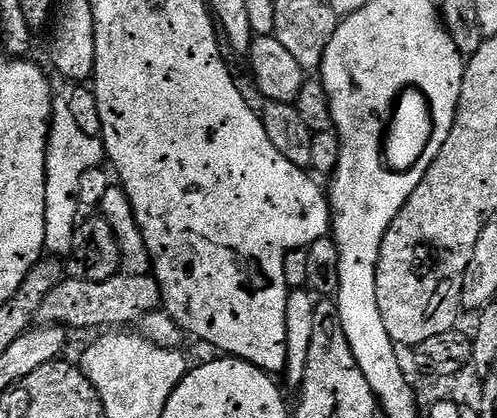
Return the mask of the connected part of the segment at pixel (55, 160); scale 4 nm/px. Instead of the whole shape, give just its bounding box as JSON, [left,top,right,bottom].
[45,97,105,256]

